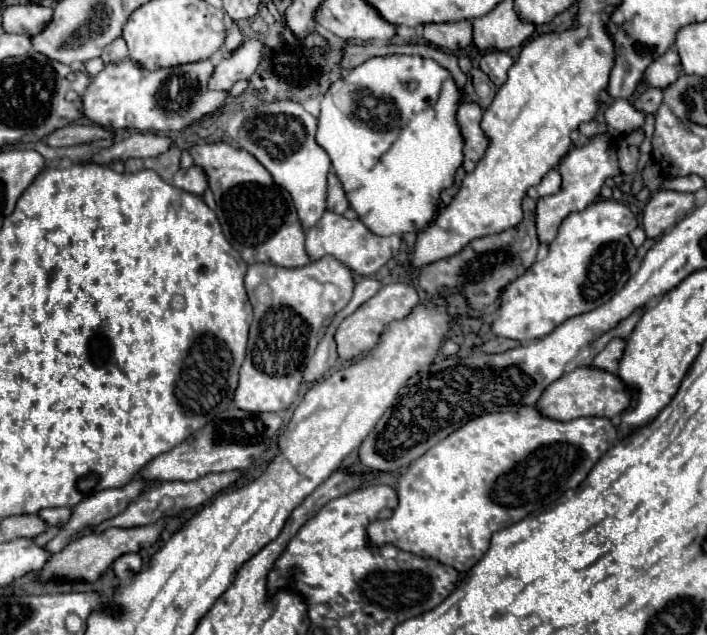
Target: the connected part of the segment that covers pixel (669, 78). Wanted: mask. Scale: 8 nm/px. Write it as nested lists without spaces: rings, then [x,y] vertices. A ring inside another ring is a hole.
[[[672,46],[666,54],[662,54],[662,58],[654,60],[644,74],[644,82],[650,88],[660,88],[664,90],[666,86],[670,86],[672,82],[676,82],[680,76],[680,58],[676,54],[676,48]]]

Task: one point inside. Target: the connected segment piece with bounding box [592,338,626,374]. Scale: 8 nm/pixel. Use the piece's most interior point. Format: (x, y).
(609, 358)

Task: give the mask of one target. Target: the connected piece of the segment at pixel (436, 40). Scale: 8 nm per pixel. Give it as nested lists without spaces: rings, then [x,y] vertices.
[[[468,20],[462,22],[446,22],[446,24],[426,24],[424,38],[444,50],[466,48],[472,42],[472,24]]]

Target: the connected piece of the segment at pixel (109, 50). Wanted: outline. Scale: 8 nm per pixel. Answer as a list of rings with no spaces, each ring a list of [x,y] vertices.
[[[116,38],[112,44],[108,44],[102,52],[102,60],[104,64],[114,64],[114,62],[124,62],[128,58],[128,50],[126,50],[126,42],[122,38]]]

